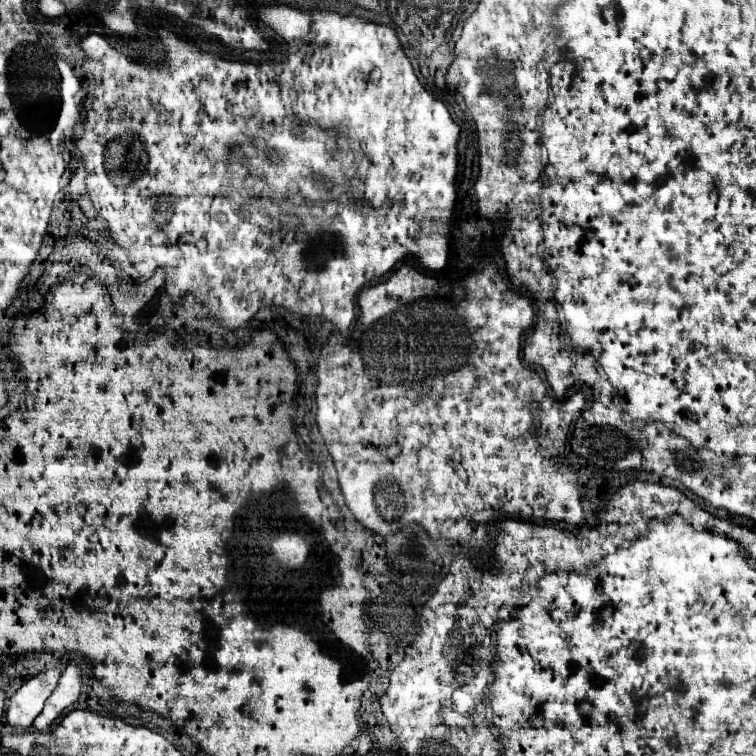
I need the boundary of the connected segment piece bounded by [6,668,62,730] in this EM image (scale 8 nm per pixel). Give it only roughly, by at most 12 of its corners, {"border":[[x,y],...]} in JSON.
{"border":[[46,668],[22,684],[8,702],[6,720],[28,730],[58,684]]}

